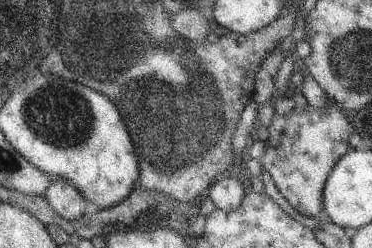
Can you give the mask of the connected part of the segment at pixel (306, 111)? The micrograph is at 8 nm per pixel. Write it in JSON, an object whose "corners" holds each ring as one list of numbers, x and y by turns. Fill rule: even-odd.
{"corners":[[300,91,290,93,269,104,274,109,269,137,260,159,262,167,270,173,282,197,301,215,321,217,323,191,334,165,348,153,348,139,355,133,353,123,334,105,314,109]]}

